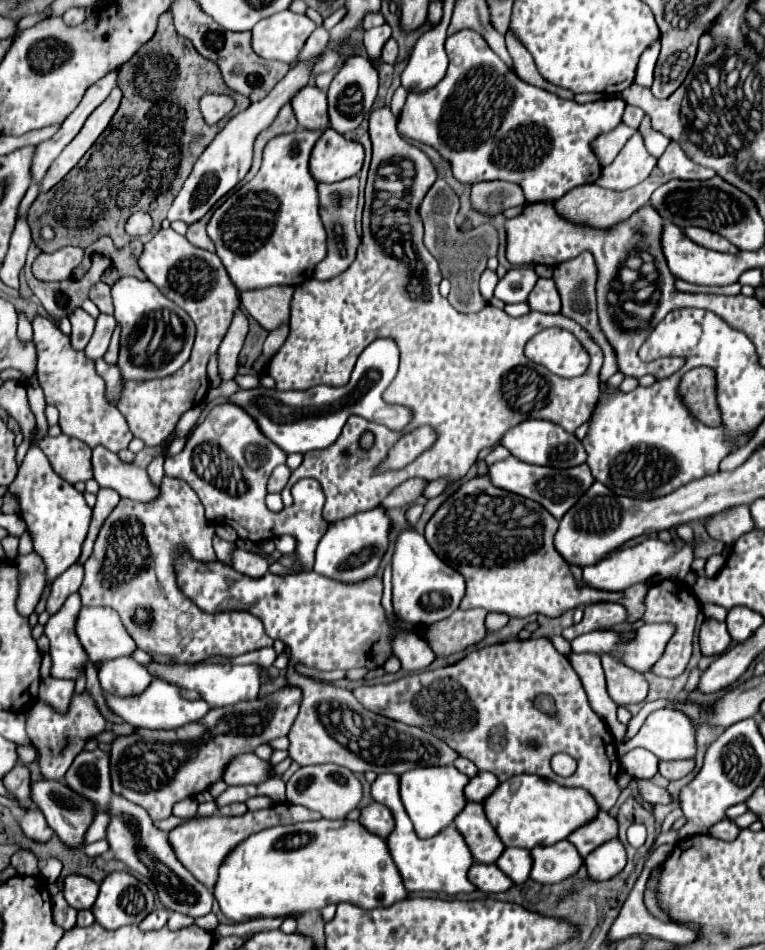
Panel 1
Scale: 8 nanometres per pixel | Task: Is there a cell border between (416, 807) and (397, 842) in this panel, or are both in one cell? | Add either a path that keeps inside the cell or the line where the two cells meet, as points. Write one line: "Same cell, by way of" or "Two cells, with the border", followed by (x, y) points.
Two cells, with the border (399, 786), (400, 800), (406, 809), (406, 814), (409, 814), (414, 832), (423, 839), (431, 838), (432, 836)

